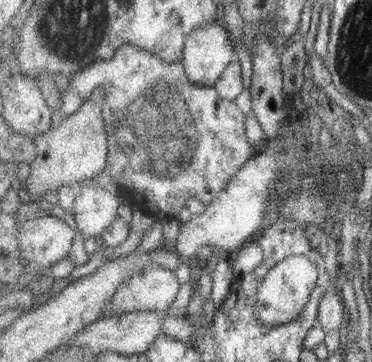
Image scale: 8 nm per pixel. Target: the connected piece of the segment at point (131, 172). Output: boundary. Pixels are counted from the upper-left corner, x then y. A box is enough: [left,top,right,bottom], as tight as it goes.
[71,44,256,219]

